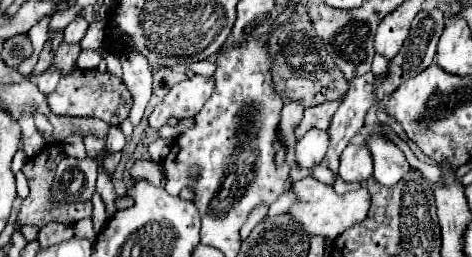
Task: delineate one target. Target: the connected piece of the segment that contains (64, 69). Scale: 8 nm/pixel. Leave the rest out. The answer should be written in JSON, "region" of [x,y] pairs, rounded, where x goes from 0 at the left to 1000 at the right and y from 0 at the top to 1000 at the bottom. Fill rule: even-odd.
{"region":[[[133,167],[125,183],[125,206],[117,222],[117,245],[125,245],[129,292],[138,292],[138,284],[146,284],[146,276],[159,268],[159,230],[167,222],[167,206],[172,206],[172,183],[167,175],[142,175],[142,167]]]}

